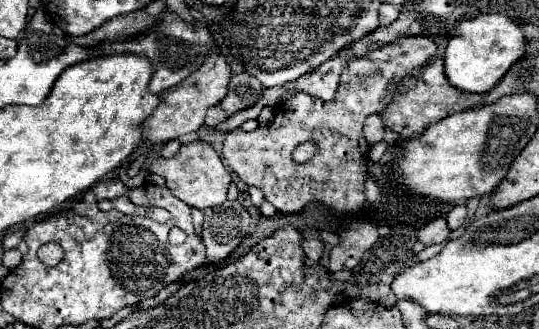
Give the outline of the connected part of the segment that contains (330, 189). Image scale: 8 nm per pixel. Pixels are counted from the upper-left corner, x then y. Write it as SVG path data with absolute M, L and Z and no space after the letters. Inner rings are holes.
M407 36L401 38L397 42L385 44L385 48L379 50L379 60L371 60L371 58L357 58L353 62L349 62L349 66L345 68L345 72L341 74L341 82L339 82L339 90L335 100L331 102L323 102L315 96L309 94L297 94L291 100L287 100L285 104L279 104L275 108L275 118L269 126L259 126L253 132L245 132L241 128L235 128L231 132L225 134L225 142L223 142L223 160L229 166L229 170L233 170L247 186L255 186L259 188L265 198L283 214L295 214L301 208L305 208L309 202L323 202L327 204L335 214L339 214L339 224L337 224L337 236L339 236L339 244L331 248L329 254L329 270L331 272L339 272L339 270L351 270L359 264L359 260L363 258L363 254L377 242L379 232L377 232L377 224L373 220L365 220L365 208L367 208L367 198L365 198L365 174L367 174L367 164L369 164L369 144L363 136L363 120L369 114L379 114L389 100L395 94L395 84L399 80L405 78L405 74L409 74L413 68L427 64L437 52L437 44L431 38L425 36ZM305 140L317 140L319 150L315 152L315 156L305 162L305 164L297 164L291 160L291 152L297 144L305 142Z

